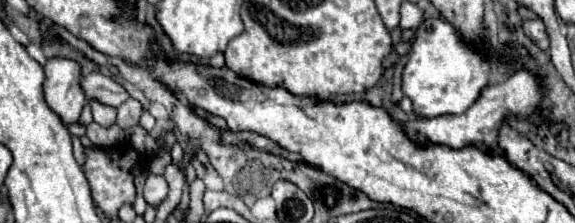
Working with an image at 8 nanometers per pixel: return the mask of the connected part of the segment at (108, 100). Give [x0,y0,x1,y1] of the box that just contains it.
[82,72,130,108]

